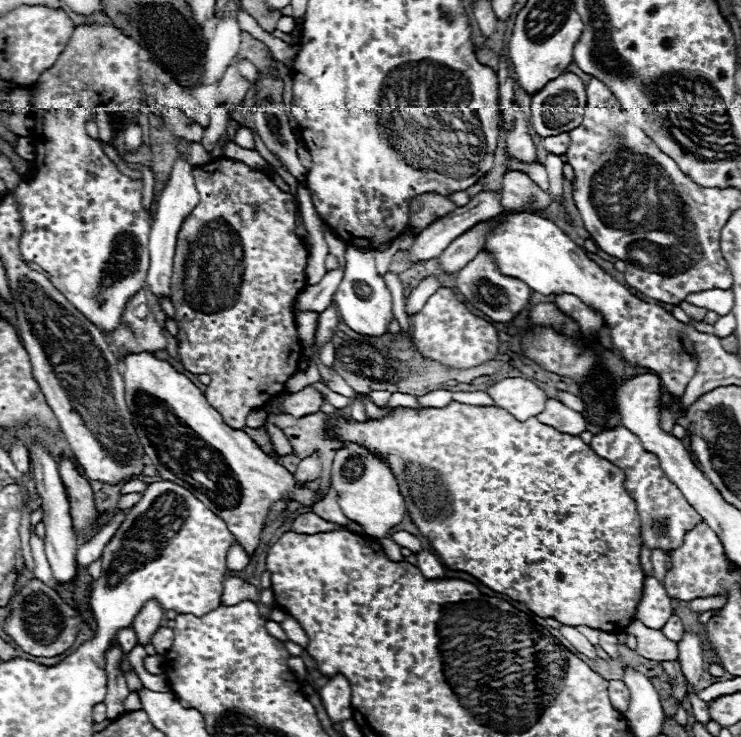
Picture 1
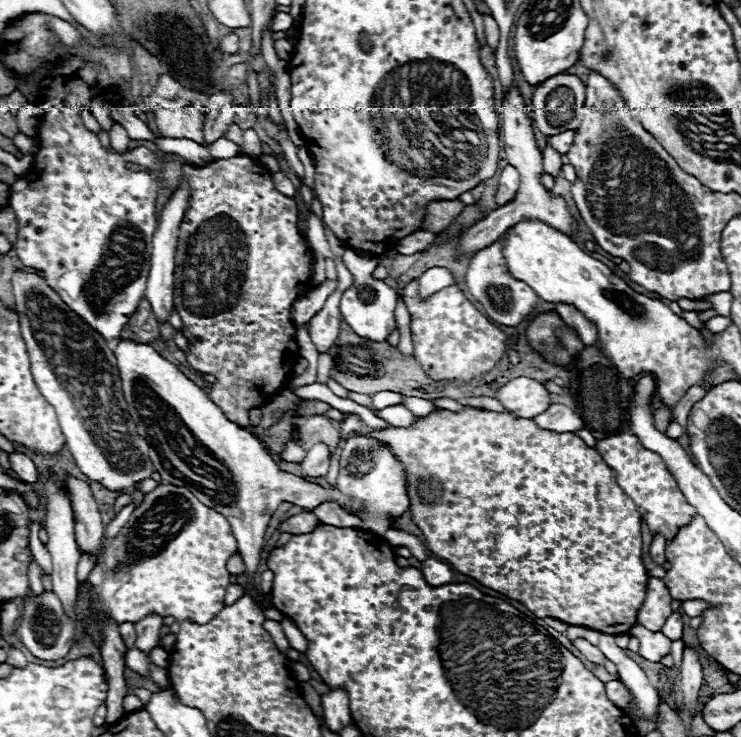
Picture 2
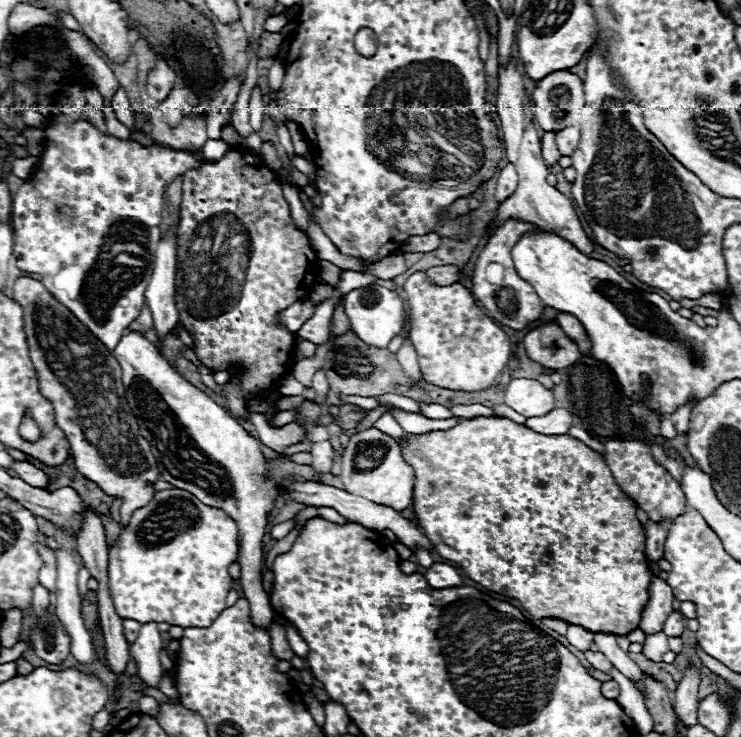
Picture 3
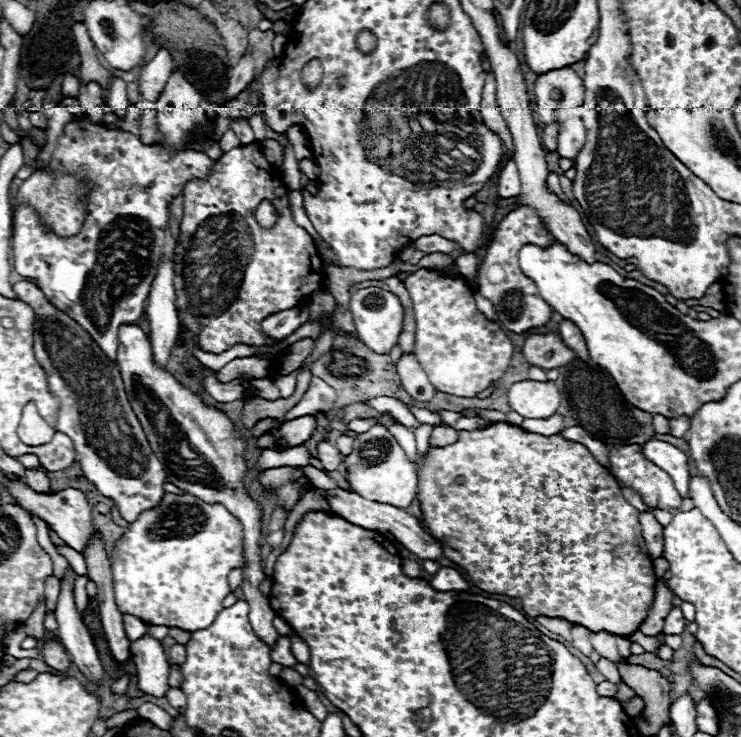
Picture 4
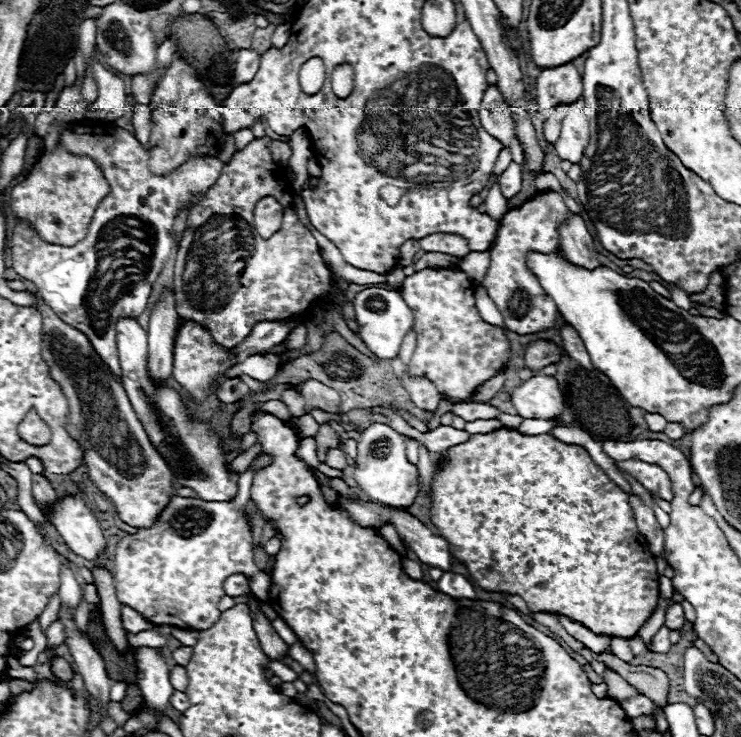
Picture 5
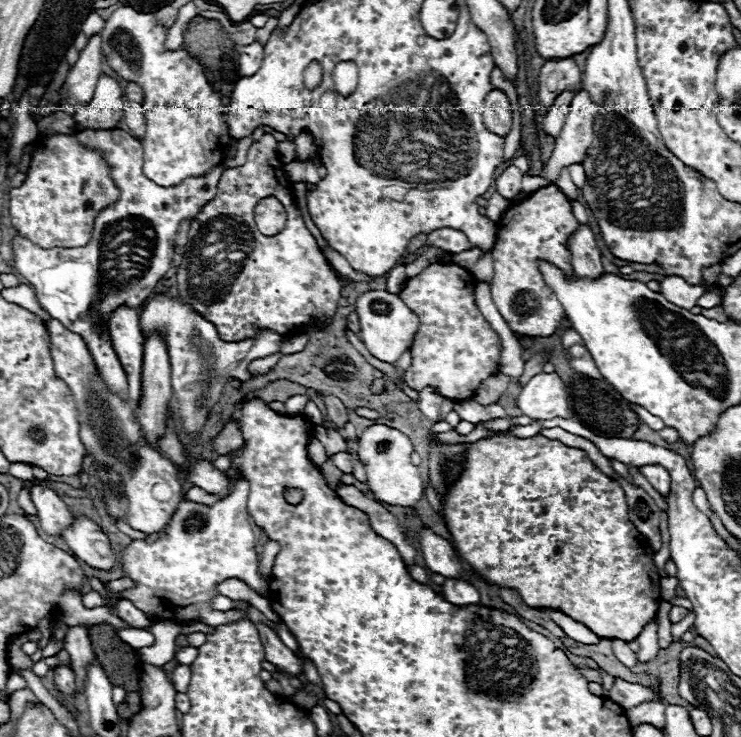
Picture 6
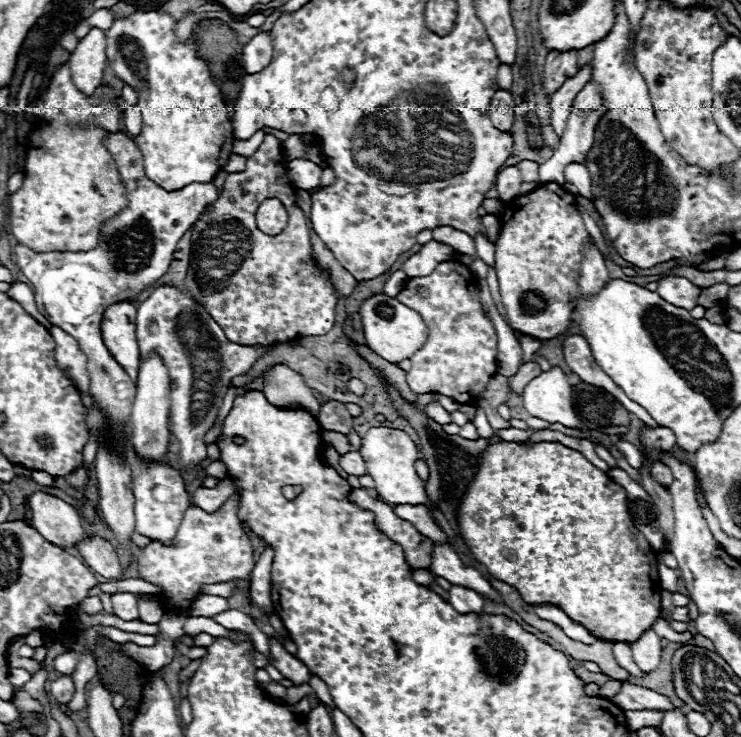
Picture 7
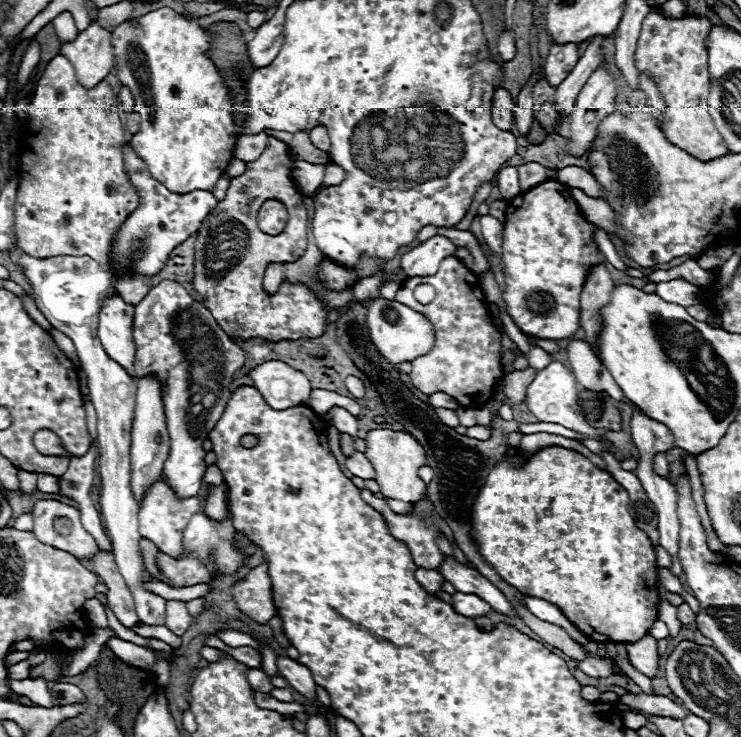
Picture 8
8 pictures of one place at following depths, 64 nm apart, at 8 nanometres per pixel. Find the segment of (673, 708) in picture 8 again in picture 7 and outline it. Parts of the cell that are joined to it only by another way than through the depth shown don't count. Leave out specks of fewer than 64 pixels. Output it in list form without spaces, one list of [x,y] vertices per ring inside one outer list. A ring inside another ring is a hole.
[[[624,682],[620,692],[616,696],[610,698],[616,706],[620,706],[622,710],[642,710],[642,708],[654,708],[654,710],[672,710],[676,708],[666,696],[650,690],[650,688],[642,688],[630,682]]]

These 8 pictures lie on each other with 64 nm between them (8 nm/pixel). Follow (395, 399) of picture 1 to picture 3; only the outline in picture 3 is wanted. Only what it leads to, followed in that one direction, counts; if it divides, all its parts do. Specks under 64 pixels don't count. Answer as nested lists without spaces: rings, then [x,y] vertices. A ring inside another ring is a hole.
[[[418,402],[420,406],[420,412],[426,416],[426,418],[434,418],[434,420],[446,420],[446,418],[452,418],[452,412],[446,408],[446,406],[438,406],[438,404],[424,404],[424,402]]]

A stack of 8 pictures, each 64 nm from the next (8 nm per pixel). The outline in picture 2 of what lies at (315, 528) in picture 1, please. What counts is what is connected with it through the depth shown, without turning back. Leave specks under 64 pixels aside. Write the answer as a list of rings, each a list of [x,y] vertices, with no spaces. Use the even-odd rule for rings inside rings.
[[[302,512],[302,514],[296,514],[296,516],[288,518],[286,522],[282,522],[280,524],[280,530],[282,532],[288,532],[288,534],[308,534],[318,524],[322,524],[322,522],[312,512]]]

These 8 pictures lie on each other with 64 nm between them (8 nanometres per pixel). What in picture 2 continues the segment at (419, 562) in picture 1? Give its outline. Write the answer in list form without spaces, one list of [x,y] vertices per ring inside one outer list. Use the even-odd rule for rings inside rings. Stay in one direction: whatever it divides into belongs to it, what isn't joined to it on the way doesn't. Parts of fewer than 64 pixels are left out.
[[[426,558],[422,564],[420,564],[420,572],[424,574],[426,582],[432,584],[432,586],[440,586],[440,584],[450,584],[454,582],[452,578],[452,568],[444,562],[438,562],[436,558]]]

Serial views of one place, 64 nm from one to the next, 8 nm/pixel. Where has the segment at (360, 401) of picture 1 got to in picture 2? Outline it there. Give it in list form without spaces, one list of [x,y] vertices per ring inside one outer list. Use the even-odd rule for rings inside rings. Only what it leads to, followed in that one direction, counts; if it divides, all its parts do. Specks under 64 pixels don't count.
[[[350,414],[343,422],[341,426],[342,435],[348,435],[353,431],[360,431],[365,427],[364,422],[358,415]]]

